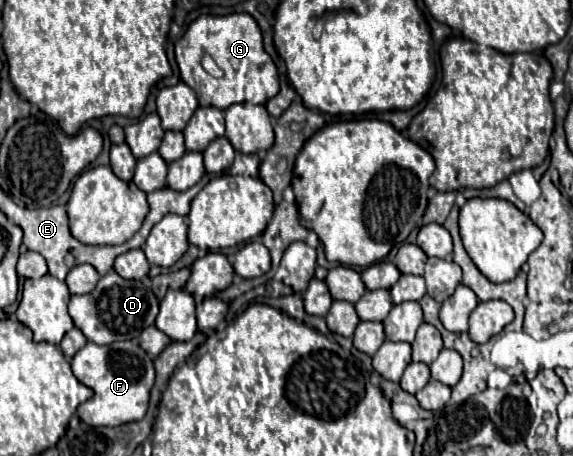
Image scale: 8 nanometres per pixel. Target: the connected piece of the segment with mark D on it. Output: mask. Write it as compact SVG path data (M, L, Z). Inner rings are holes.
M112 270L100 278L90 294L72 296L68 312L74 320L74 326L80 328L90 342L112 344L120 340L136 340L144 328L152 326L158 312L158 298L142 282L124 280Z

